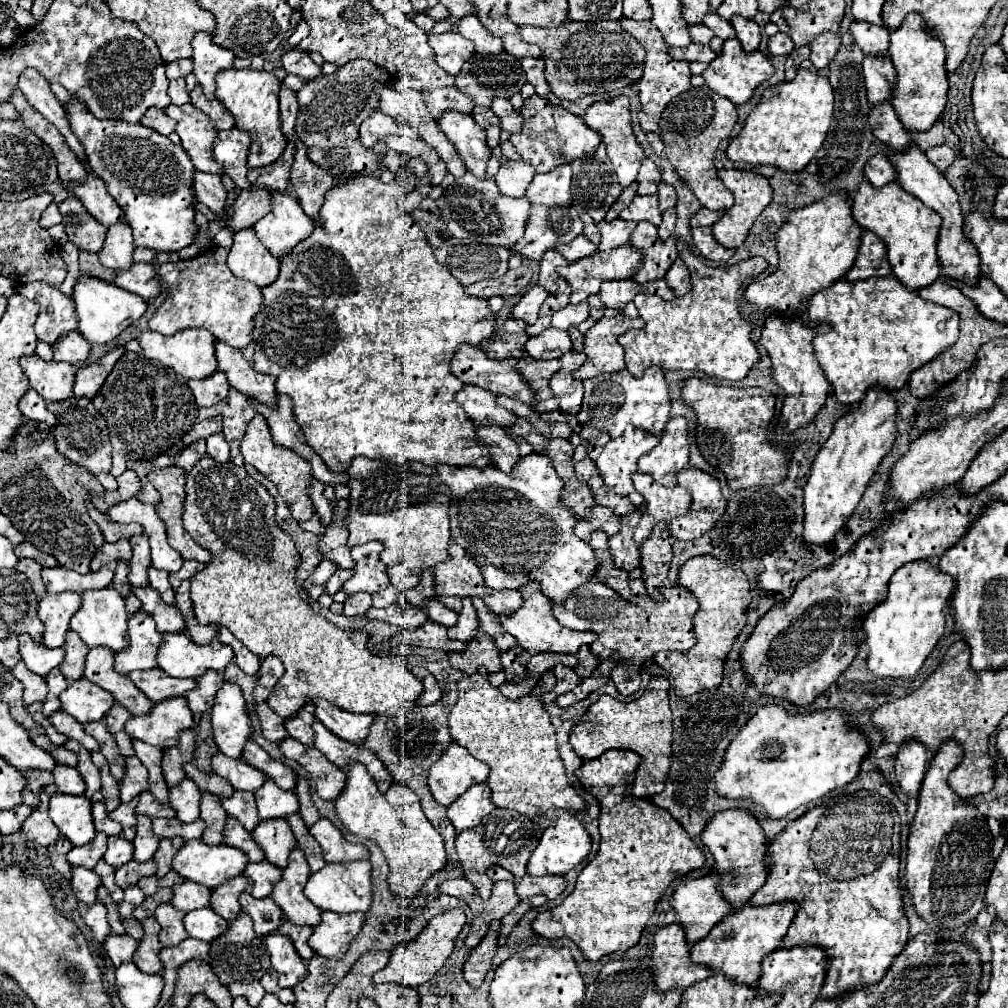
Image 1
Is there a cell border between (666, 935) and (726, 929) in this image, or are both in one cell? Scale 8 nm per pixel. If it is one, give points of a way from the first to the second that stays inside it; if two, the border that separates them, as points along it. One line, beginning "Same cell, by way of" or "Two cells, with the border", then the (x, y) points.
Two cells, with the border (690, 945), (691, 962), (709, 968), (710, 975)

